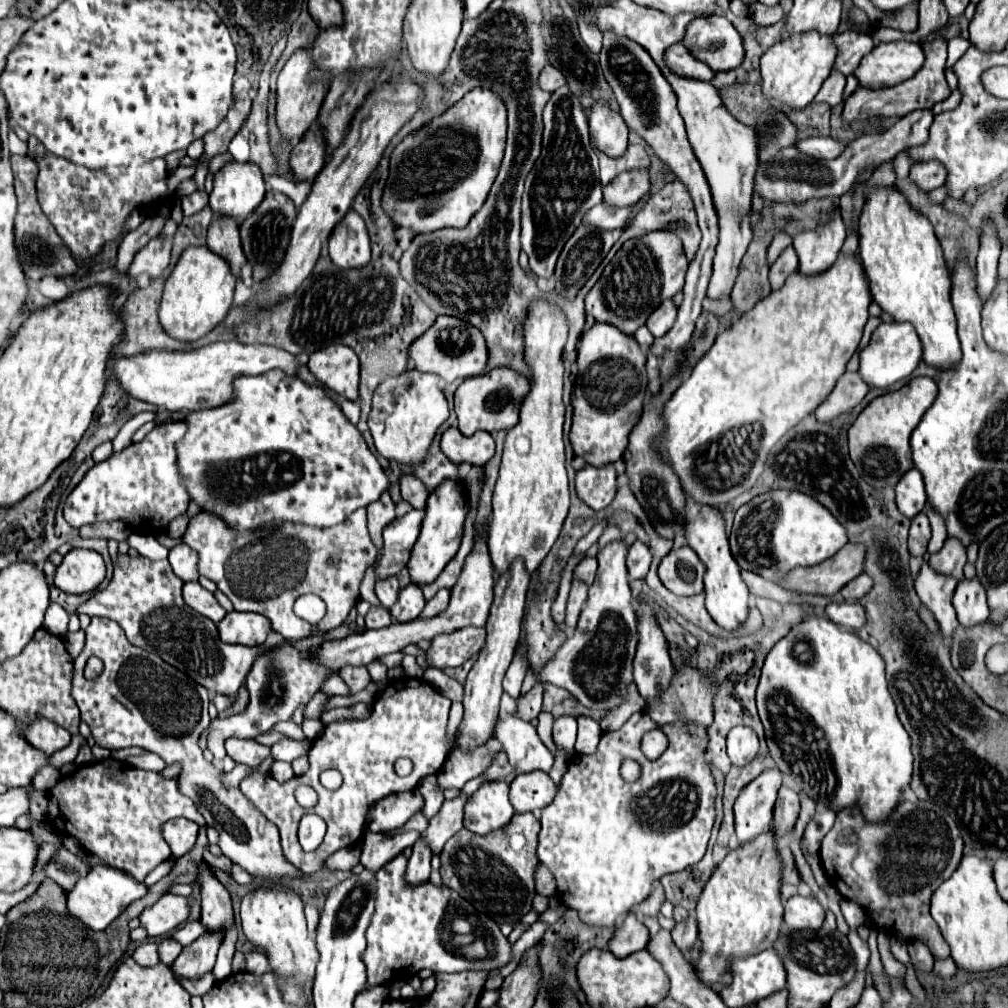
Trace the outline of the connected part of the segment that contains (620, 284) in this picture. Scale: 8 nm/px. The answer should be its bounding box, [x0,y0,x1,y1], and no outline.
[585,230,687,334]

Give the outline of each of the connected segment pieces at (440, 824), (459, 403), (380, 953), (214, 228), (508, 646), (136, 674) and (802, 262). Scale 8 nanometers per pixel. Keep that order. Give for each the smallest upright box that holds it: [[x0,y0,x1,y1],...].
[[421,792,469,852],[455,368,529,436],[361,854,511,990],[207,216,245,278],[459,558,531,750],[71,616,301,880],[793,208,845,274]]

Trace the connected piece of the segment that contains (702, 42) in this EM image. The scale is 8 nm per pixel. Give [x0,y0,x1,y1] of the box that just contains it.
[681,16,743,72]

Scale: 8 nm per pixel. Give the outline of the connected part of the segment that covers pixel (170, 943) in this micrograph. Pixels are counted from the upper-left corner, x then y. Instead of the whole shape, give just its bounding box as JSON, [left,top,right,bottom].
[159,938,183,966]

